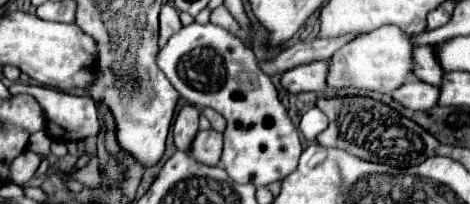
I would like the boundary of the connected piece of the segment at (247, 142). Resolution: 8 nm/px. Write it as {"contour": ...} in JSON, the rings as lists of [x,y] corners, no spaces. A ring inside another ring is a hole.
{"contour":[[[212,23],[184,25],[158,51],[156,65],[164,71],[184,101],[194,107],[210,107],[226,119],[228,125],[224,131],[220,167],[236,183],[266,187],[294,171],[302,153],[298,131],[288,119],[274,83],[268,75],[258,71],[254,51],[244,47],[238,37]]]}

